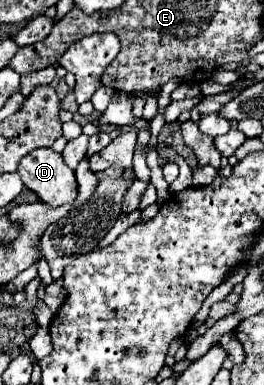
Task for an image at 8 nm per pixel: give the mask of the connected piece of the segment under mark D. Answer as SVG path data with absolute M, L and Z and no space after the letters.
M37 149L21 159L17 169L27 189L49 207L73 203L77 199L75 171L69 169L53 149Z

